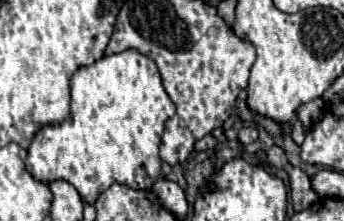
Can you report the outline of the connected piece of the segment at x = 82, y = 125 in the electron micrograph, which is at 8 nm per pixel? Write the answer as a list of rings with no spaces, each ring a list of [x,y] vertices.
[[[136,48],[102,56],[94,64],[80,66],[74,72],[70,80],[70,90],[72,90],[70,116],[62,124],[46,124],[36,132],[26,158],[28,172],[44,182],[62,178],[74,184],[82,200],[90,204],[94,204],[100,192],[104,192],[116,182],[138,190],[150,190],[152,184],[162,174],[160,172],[162,160],[158,156],[158,148],[160,148],[164,124],[168,118],[176,114],[176,104],[170,100],[170,96],[164,90],[156,62],[144,56],[142,52],[138,52]]]

